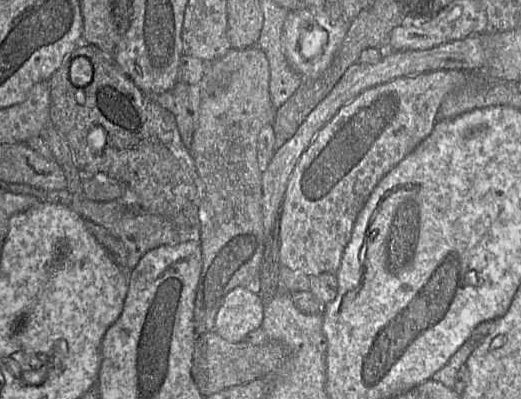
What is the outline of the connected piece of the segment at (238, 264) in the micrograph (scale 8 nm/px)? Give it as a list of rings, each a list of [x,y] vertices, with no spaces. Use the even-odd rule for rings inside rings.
[[[252,46],[244,49],[231,48],[223,57],[212,62],[206,62],[204,76],[199,83],[200,91],[200,114],[196,129],[193,134],[191,146],[189,148],[190,154],[193,158],[196,170],[204,184],[205,196],[199,210],[199,235],[202,249],[202,270],[200,274],[199,283],[197,286],[195,304],[194,304],[194,328],[197,336],[205,333],[214,332],[216,314],[222,305],[226,295],[236,287],[254,287],[257,283],[260,273],[261,262],[263,259],[265,240],[264,240],[264,226],[262,216],[262,172],[258,166],[257,161],[257,139],[261,129],[273,124],[275,118],[275,111],[270,93],[269,93],[269,63],[264,52],[257,46]]]

